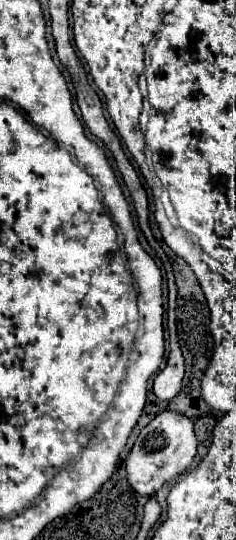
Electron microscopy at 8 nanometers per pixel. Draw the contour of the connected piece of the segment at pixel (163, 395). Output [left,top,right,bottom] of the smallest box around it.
[153,277,185,401]

